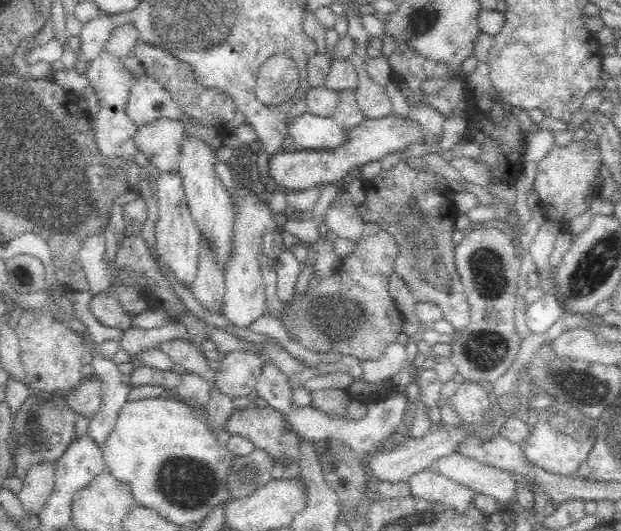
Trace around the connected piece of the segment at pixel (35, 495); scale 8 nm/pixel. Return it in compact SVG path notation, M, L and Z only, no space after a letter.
M41 461L29 468L24 475L22 488L17 497L27 514L39 515L55 483L56 461Z

